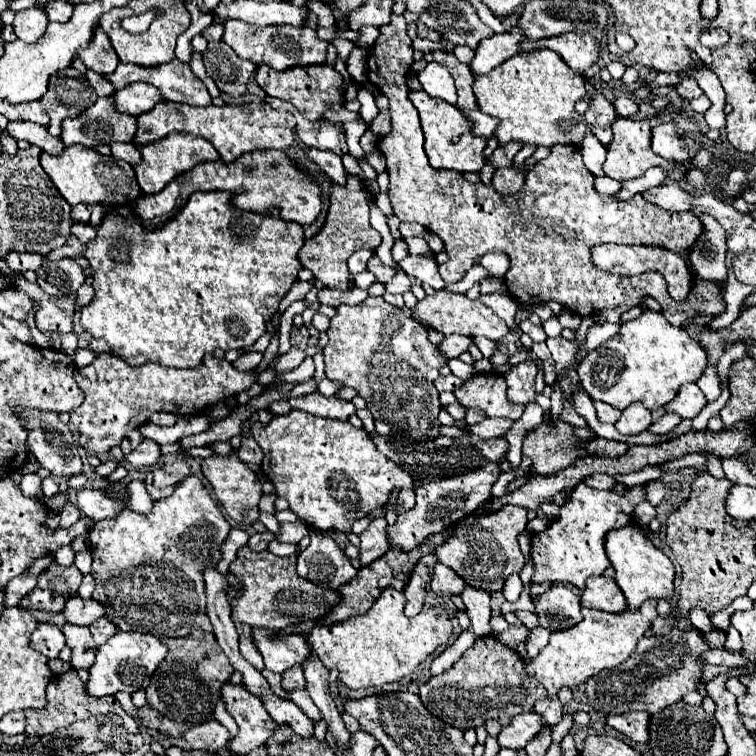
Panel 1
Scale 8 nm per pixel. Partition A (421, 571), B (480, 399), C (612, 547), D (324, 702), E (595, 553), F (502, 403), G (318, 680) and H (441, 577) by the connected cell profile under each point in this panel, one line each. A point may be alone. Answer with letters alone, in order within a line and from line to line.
A
B F
C
D G
E
H

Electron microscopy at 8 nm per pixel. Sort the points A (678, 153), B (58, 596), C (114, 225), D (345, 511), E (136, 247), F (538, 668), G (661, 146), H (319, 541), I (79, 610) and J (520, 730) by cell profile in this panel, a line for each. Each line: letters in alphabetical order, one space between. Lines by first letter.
A G
B
C E
D
F
H
I
J

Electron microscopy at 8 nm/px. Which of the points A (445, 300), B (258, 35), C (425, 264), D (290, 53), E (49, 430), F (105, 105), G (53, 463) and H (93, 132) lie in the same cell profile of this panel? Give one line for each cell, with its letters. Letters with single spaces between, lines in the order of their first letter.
A
B D
C
E G
F H

